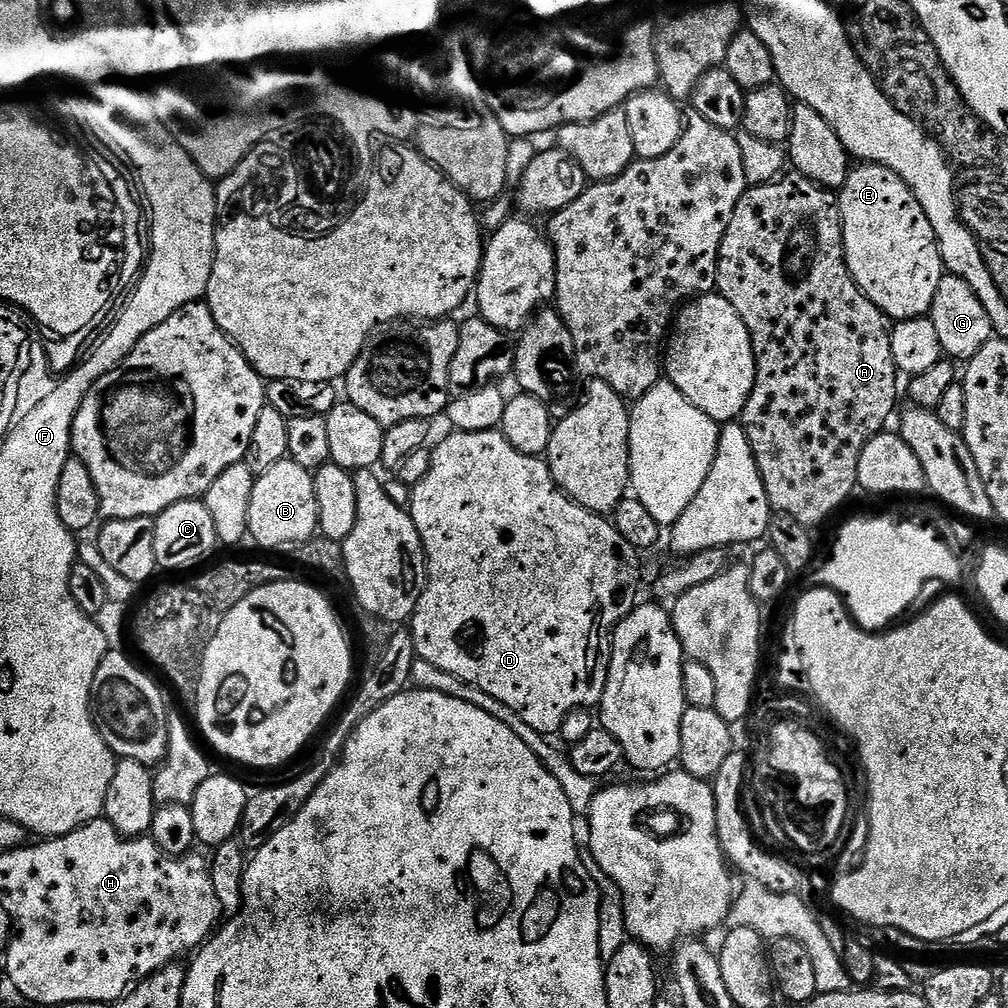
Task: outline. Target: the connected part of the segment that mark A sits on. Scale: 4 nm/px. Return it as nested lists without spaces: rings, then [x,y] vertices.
[[[799,174],[785,175],[783,178],[772,181],[771,184],[757,184],[749,187],[748,191],[742,194],[742,198],[738,202],[738,206],[734,210],[734,218],[730,218],[730,226],[726,226],[726,238],[722,238],[722,246],[720,247],[720,257],[718,258],[718,270],[716,271],[716,288],[719,295],[726,298],[726,302],[730,302],[730,306],[734,306],[734,310],[738,310],[738,314],[742,318],[742,322],[746,322],[746,330],[750,330],[750,338],[752,339],[752,349],[754,350],[754,358],[756,359],[756,381],[754,382],[754,390],[750,394],[750,398],[746,402],[744,412],[738,417],[739,423],[744,425],[746,434],[750,438],[750,446],[754,450],[754,458],[758,462],[758,470],[762,474],[762,482],[766,486],[766,494],[768,502],[772,505],[773,513],[789,516],[798,522],[802,522],[809,530],[816,530],[823,520],[828,520],[848,499],[851,498],[852,492],[857,491],[856,479],[858,478],[858,458],[862,454],[862,450],[867,444],[879,436],[881,432],[889,427],[888,419],[897,411],[896,408],[896,376],[898,377],[898,369],[894,362],[894,350],[890,350],[890,338],[892,337],[892,324],[888,315],[885,314],[878,306],[874,306],[874,302],[870,302],[870,298],[866,298],[866,294],[861,292],[860,287],[852,280],[852,275],[848,273],[848,263],[844,257],[844,227],[840,221],[840,206],[838,196],[835,191],[823,188],[821,184],[816,184],[812,180],[806,179],[805,176]]]

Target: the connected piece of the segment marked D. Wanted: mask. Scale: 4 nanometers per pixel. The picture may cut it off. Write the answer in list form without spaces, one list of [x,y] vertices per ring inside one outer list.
[[[453,431],[451,435],[437,448],[431,449],[430,470],[426,478],[422,478],[422,482],[418,482],[411,489],[412,521],[422,538],[424,554],[428,558],[428,584],[410,621],[416,655],[419,659],[430,662],[431,666],[436,666],[438,670],[452,674],[462,682],[484,690],[503,705],[510,706],[534,730],[543,734],[559,733],[562,722],[568,715],[578,708],[595,709],[604,696],[612,657],[612,632],[638,604],[636,587],[640,584],[641,553],[634,546],[630,546],[630,542],[626,542],[622,534],[618,534],[611,519],[574,503],[556,485],[547,463],[541,457],[527,456],[514,450],[503,432]]]

